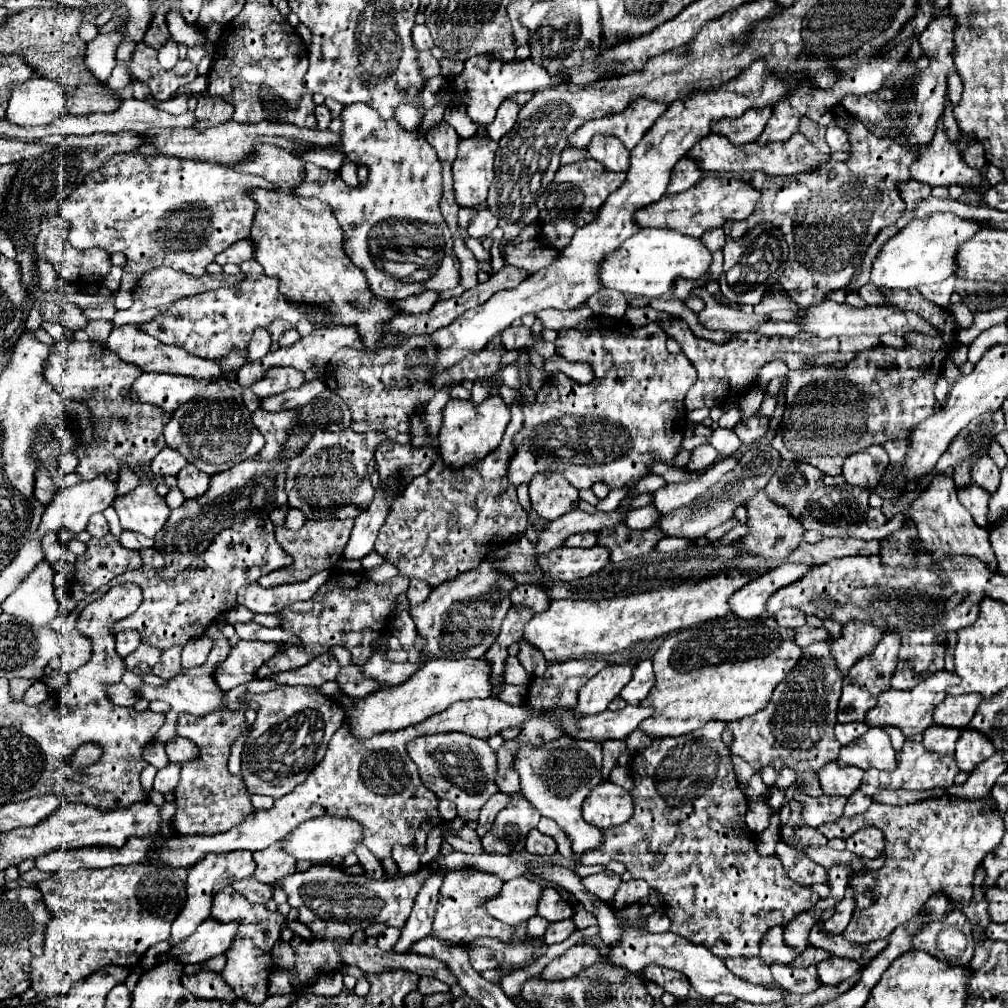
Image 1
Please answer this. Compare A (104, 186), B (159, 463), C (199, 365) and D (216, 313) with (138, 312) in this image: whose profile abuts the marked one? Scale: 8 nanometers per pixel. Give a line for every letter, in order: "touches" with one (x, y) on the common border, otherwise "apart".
A: touches (126, 309)
B: apart
C: touches (125, 324)
D: touches (150, 320)

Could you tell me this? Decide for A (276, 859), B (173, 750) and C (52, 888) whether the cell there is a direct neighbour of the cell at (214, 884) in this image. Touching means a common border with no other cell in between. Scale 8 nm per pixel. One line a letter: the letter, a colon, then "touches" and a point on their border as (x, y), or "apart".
A: touches (254, 862)
B: apart
C: touches (181, 908)

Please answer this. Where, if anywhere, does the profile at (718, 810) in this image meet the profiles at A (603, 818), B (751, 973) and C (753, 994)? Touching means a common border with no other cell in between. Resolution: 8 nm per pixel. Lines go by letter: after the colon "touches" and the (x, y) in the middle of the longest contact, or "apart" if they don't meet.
A: touches (627, 820)
B: touches (741, 955)
C: touches (697, 944)

